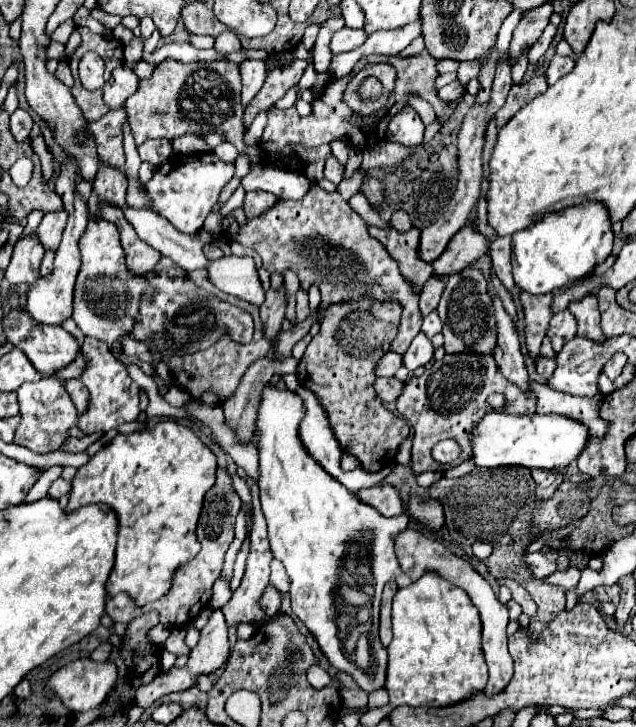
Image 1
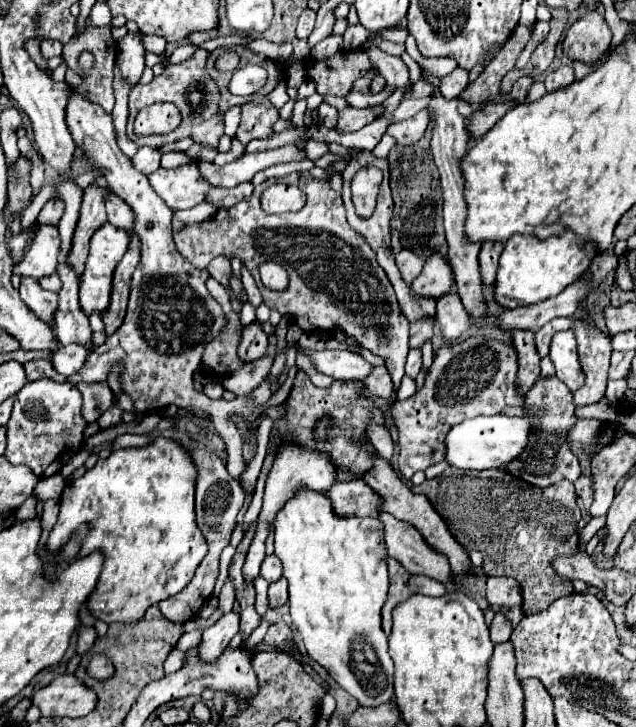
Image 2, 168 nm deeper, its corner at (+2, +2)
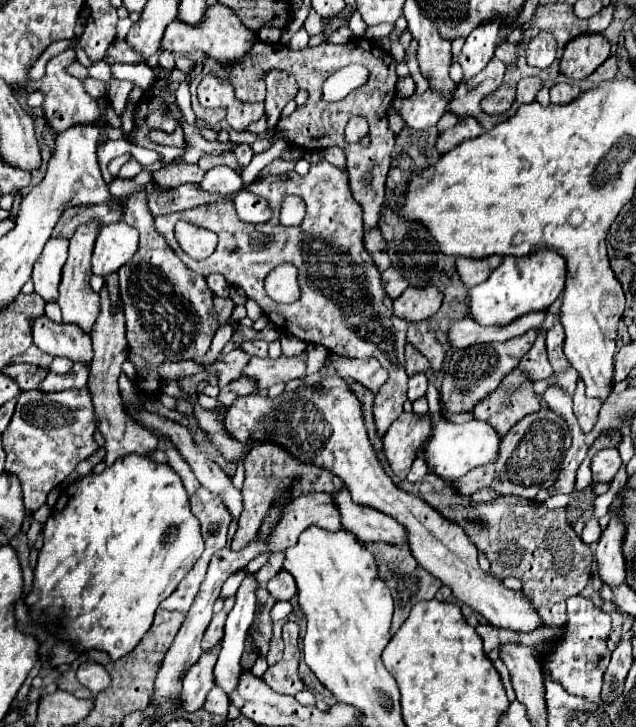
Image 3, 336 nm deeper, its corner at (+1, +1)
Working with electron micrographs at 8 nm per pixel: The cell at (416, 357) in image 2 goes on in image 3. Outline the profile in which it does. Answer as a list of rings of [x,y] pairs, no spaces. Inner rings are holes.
[[[414,373],[408,379],[408,399],[414,401],[426,395],[426,373]]]

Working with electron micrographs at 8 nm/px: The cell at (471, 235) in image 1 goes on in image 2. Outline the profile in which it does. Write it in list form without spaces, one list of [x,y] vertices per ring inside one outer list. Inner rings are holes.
[[[439,254],[427,258],[421,274],[411,282],[411,290],[415,296],[425,296],[433,300],[449,294],[451,288],[453,288],[453,270]]]

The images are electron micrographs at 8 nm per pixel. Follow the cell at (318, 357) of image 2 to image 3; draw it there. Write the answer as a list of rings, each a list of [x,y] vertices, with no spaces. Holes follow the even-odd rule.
[[[282,353],[278,359],[252,357],[242,375],[256,379],[258,389],[268,389],[274,383],[288,383],[290,379],[306,375],[306,355],[298,353],[288,357]]]

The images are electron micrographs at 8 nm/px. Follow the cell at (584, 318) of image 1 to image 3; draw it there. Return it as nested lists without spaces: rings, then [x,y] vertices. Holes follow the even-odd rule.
[[[578,379],[578,387],[574,391],[574,415],[576,415],[584,433],[594,429],[594,425],[598,421],[600,407],[602,407],[602,401],[598,397],[588,397],[582,379]]]

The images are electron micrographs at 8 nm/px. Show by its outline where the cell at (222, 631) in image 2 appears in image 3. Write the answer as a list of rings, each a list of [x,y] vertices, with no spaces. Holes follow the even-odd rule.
[[[222,643],[212,647],[212,651],[204,651],[200,659],[192,665],[192,669],[184,677],[184,687],[182,687],[182,707],[186,711],[198,711],[204,701],[206,693],[212,689],[214,683],[214,665],[218,659]]]

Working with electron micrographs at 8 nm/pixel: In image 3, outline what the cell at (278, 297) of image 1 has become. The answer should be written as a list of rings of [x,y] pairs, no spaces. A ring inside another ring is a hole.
[[[238,347],[236,351],[228,353],[222,361],[218,361],[214,367],[210,367],[210,373],[218,375],[220,387],[226,387],[226,383],[230,383],[232,379],[238,379],[242,375],[248,361],[250,361],[250,355]]]

